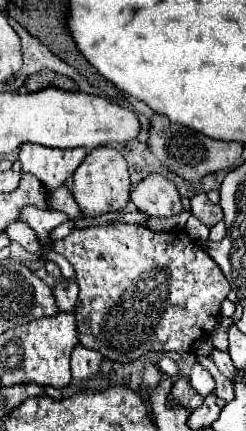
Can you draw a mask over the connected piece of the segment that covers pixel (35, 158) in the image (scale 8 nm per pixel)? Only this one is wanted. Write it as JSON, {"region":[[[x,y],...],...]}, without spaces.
{"region":[[[22,145],[20,163],[24,173],[32,173],[46,189],[66,183],[86,157],[86,149],[50,149],[42,145]]]}

